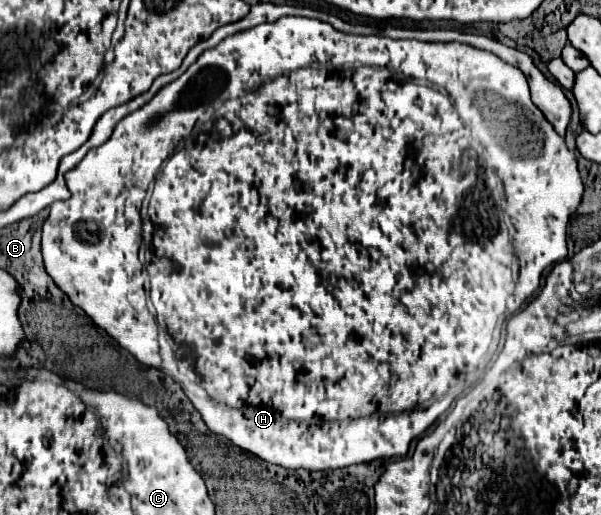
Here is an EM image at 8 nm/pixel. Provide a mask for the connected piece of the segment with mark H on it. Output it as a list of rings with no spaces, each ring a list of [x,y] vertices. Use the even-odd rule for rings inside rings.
[[[285,16],[285,18],[279,18],[277,22],[261,24],[253,30],[239,32],[235,36],[225,38],[215,48],[203,52],[197,58],[197,62],[191,64],[189,70],[185,74],[181,74],[173,84],[163,86],[153,96],[151,102],[147,102],[143,108],[139,108],[133,114],[129,114],[127,118],[123,118],[115,126],[111,138],[105,144],[101,144],[99,148],[93,148],[71,172],[67,172],[65,178],[67,178],[67,188],[71,192],[71,198],[65,200],[65,202],[55,202],[51,206],[49,218],[43,224],[43,260],[45,260],[47,274],[53,278],[53,282],[69,296],[69,300],[75,306],[85,310],[85,314],[91,316],[93,322],[99,328],[103,328],[125,350],[129,350],[141,364],[161,368],[165,374],[173,376],[181,384],[183,392],[193,402],[193,406],[199,410],[199,414],[203,416],[203,420],[205,420],[205,424],[209,426],[211,432],[229,438],[235,446],[239,446],[247,452],[253,452],[255,456],[259,456],[259,458],[263,458],[271,464],[291,468],[291,470],[299,470],[299,468],[303,468],[303,470],[335,470],[335,468],[345,468],[345,466],[351,466],[351,464],[371,462],[371,460],[377,460],[377,458],[405,456],[407,450],[409,450],[411,440],[421,436],[451,406],[451,402],[463,390],[475,385],[482,378],[485,371],[488,370],[488,367],[492,366],[488,365],[490,364],[488,362],[493,363],[497,359],[505,343],[507,332],[506,327],[502,326],[506,326],[510,317],[520,310],[525,300],[531,294],[535,294],[535,290],[539,288],[539,280],[541,280],[543,270],[557,264],[559,260],[567,258],[567,224],[569,224],[571,214],[577,212],[577,206],[579,206],[581,196],[583,196],[583,182],[581,182],[581,176],[579,176],[579,170],[577,170],[577,158],[575,158],[573,152],[569,152],[565,148],[565,140],[553,130],[553,126],[547,122],[543,112],[531,102],[527,78],[523,76],[523,72],[519,68],[499,60],[491,52],[477,50],[473,46],[459,44],[459,42],[431,44],[431,42],[419,42],[419,40],[391,40],[391,38],[383,38],[383,36],[357,36],[357,34],[339,32],[333,26],[329,26],[325,22],[319,22],[319,20],[295,18],[295,16]],[[167,154],[173,156],[173,162],[177,162],[177,174],[179,174],[175,178],[177,210],[151,210],[149,216],[151,216],[151,222],[153,222],[153,230],[169,230],[169,232],[167,232],[167,238],[161,236],[159,242],[153,242],[151,262],[147,266],[143,266],[141,260],[139,260],[139,248],[141,248],[141,240],[143,240],[141,238],[141,216],[143,218],[147,217],[148,205],[142,205],[141,207],[141,204],[143,204],[145,192],[147,192],[146,201],[150,199],[154,188],[154,181],[151,182],[151,180],[155,178],[161,164],[169,158]],[[413,286],[419,286],[421,294],[413,296]],[[147,298],[151,298],[151,302],[153,302],[155,316],[147,308]]]

